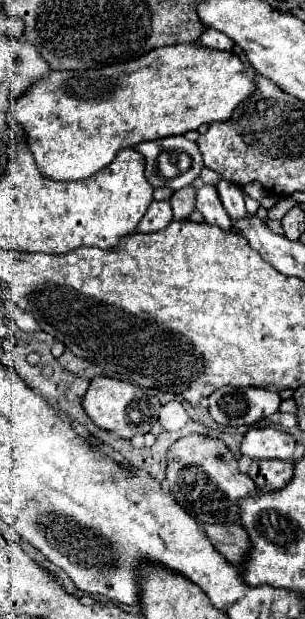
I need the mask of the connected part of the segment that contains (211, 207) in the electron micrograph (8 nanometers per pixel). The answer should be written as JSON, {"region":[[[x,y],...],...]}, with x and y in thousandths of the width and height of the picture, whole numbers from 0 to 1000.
{"region":[[[646,291],[639,304],[646,304],[646,339],[659,339],[659,346],[672,349],[672,359],[705,362],[731,372],[757,372],[757,352],[738,342],[731,330],[718,326],[705,300]]]}

